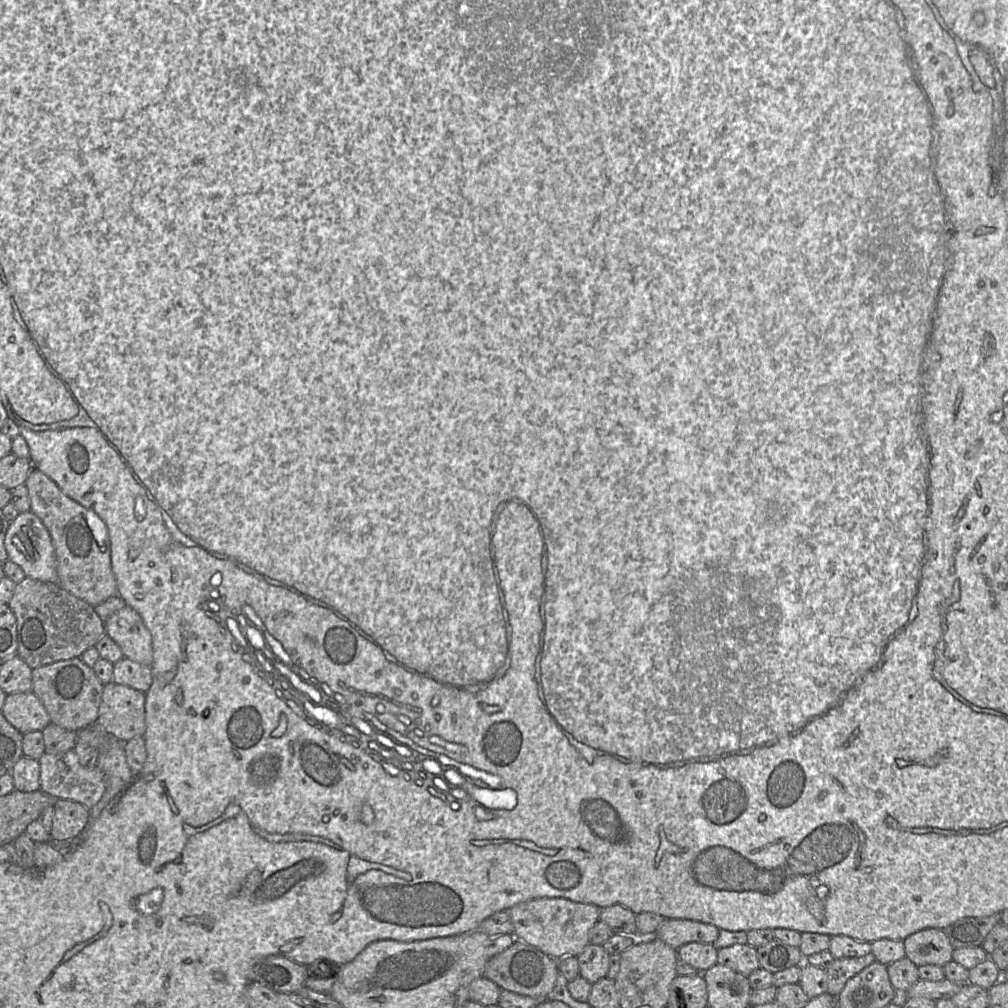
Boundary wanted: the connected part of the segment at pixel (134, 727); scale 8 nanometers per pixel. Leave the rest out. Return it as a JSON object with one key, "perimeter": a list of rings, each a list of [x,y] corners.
{"perimeter":[[[114,682],[104,685],[96,724],[121,742],[143,737],[145,693]]]}

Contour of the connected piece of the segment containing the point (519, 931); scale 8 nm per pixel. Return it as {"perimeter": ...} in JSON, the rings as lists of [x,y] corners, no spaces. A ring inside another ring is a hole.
{"perimeter":[[[562,897],[537,898],[508,909],[516,941],[533,945],[553,959],[579,955],[590,944],[590,931],[600,920],[601,909],[595,904],[575,902]]]}

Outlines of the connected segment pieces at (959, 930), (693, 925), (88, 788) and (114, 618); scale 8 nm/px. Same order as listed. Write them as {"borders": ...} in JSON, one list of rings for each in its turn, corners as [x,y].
{"borders":[[[[1001,913],[987,917],[964,917],[942,930],[954,949],[979,947],[999,922],[1001,922]]],[[[664,919],[654,937],[677,950],[687,943],[714,943],[719,928],[687,919]]],[[[74,750],[57,754],[45,752],[38,761],[40,789],[57,799],[75,801],[90,809],[98,803],[106,790],[104,773],[97,766],[86,768],[81,765]]],[[[125,606],[113,613],[104,624],[105,634],[118,644],[125,658],[151,668],[152,637],[136,610]]]]}

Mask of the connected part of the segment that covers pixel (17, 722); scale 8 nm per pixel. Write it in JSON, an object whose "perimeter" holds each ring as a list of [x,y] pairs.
{"perimeter":[[[32,691],[8,694],[1,712],[22,734],[42,732],[51,723],[43,703]]]}

